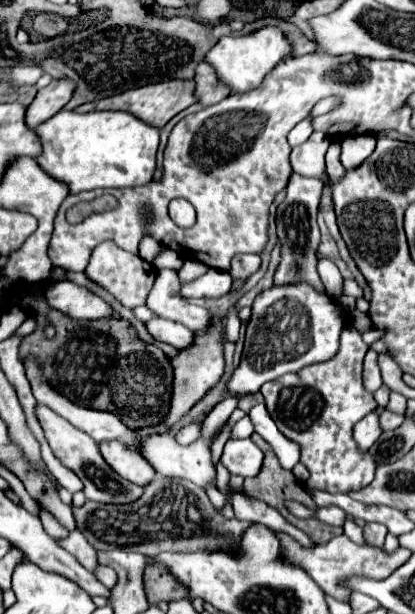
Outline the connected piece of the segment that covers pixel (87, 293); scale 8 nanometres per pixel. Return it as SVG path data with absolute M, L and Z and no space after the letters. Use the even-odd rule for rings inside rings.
M60 281L50 289L50 305L74 319L116 317L116 311L102 297L72 281ZM56 293L62 293L60 299L56 297Z

